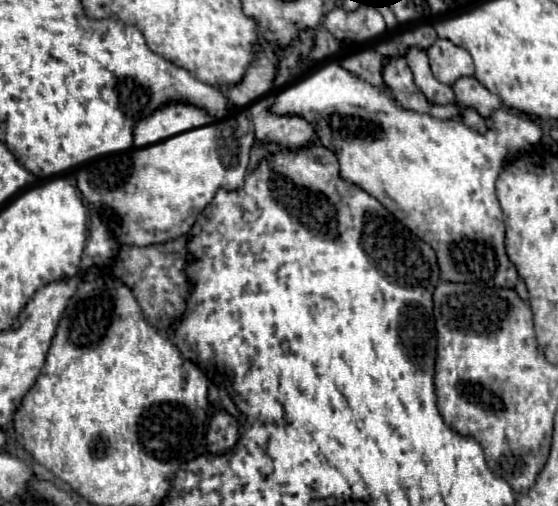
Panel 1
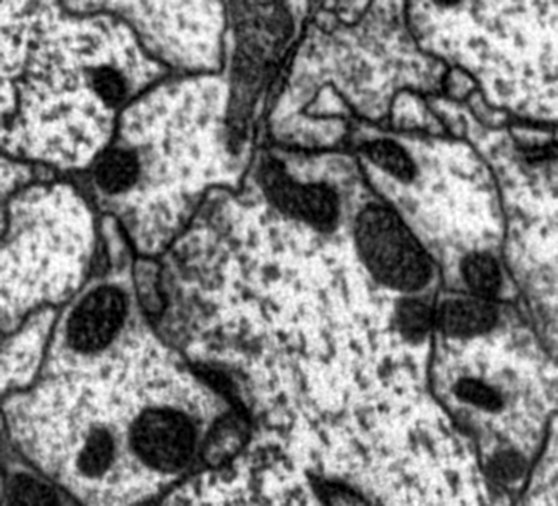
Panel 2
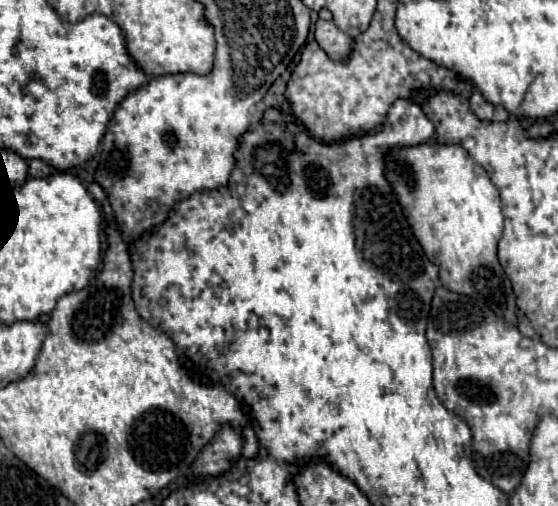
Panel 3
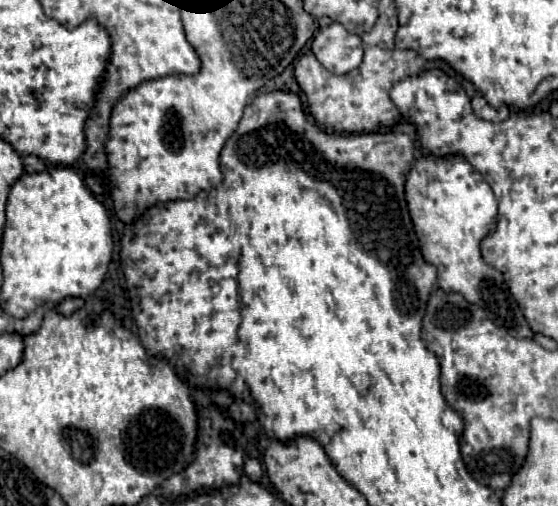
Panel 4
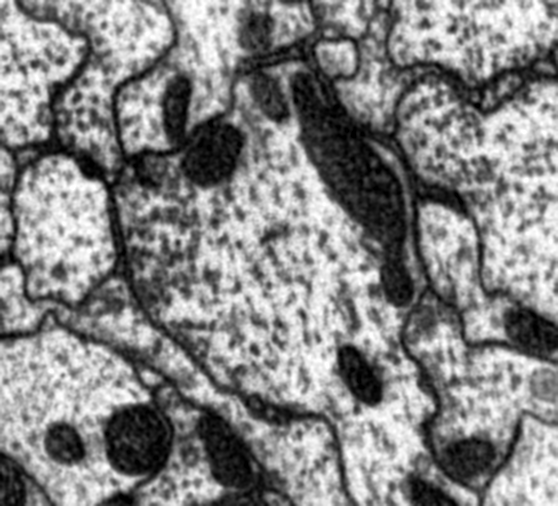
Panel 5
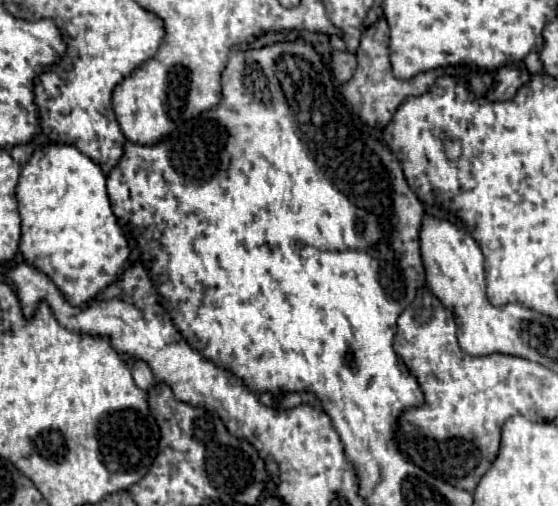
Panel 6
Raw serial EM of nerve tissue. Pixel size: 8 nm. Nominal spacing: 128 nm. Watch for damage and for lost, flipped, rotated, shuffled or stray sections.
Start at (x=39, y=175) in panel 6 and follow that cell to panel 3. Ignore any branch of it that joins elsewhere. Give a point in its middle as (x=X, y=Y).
(x=51, y=243)

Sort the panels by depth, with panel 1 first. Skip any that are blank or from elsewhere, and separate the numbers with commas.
1, 2, 3, 4, 5, 6

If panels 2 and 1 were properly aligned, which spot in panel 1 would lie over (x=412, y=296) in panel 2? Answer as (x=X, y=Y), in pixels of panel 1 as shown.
(x=407, y=287)

